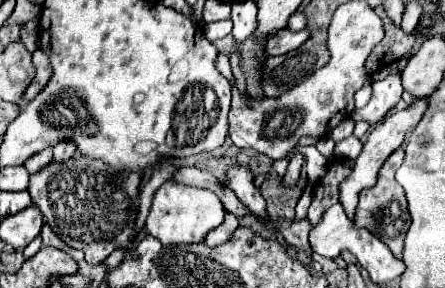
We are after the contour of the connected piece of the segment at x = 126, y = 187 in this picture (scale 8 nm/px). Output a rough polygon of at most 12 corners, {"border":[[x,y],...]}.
{"border":[[49,163],[29,195],[99,265],[137,239],[139,173]]}

